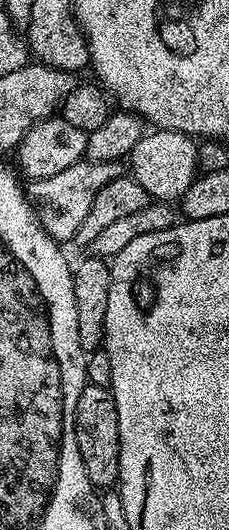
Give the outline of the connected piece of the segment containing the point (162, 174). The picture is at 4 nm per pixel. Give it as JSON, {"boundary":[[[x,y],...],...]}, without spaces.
{"boundary":[[[158,130],[145,132],[127,157],[131,176],[147,192],[153,202],[176,203],[191,188],[193,181],[199,176],[197,169],[197,152],[199,146],[190,135],[174,130]]]}

